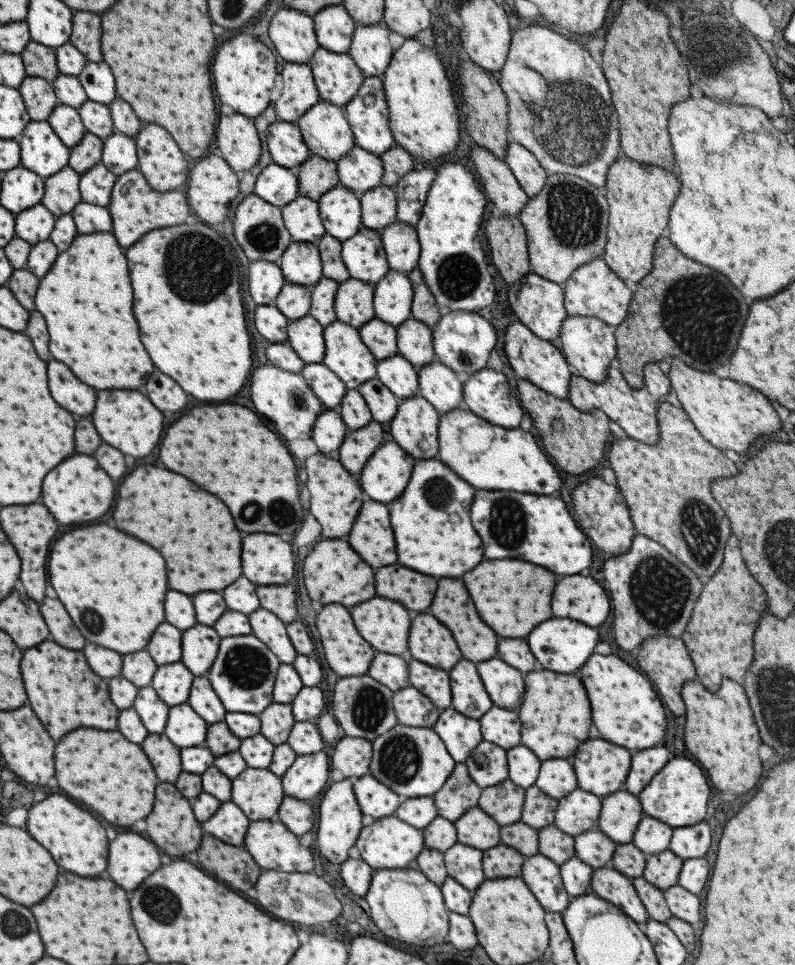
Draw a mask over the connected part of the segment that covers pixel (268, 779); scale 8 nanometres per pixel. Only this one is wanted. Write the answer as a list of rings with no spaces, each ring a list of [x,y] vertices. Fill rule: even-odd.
[[[245,768],[236,778],[231,780],[231,802],[236,804],[249,821],[272,820],[284,794],[280,778],[275,776],[268,768]]]

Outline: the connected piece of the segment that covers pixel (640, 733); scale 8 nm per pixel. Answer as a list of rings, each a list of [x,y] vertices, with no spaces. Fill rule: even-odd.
[[[613,654],[589,656],[589,660],[579,668],[579,674],[581,684],[589,696],[591,720],[599,732],[599,738],[627,750],[651,748],[661,740],[665,734],[665,714],[657,694],[645,676],[635,672],[629,664]]]

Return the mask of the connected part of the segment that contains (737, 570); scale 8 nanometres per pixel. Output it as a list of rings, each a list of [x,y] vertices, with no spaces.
[[[729,534],[725,552],[717,572],[702,580],[701,591],[693,603],[693,611],[681,640],[685,644],[689,659],[694,666],[694,680],[705,689],[715,692],[721,679],[729,678],[741,683],[747,666],[753,659],[753,631],[757,627],[759,614],[767,606],[761,585],[753,579],[739,556],[737,538]]]

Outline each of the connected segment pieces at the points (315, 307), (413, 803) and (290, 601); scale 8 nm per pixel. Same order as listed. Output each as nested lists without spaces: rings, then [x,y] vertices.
[[[321,277],[314,285],[310,295],[309,316],[312,316],[321,326],[327,326],[335,321],[333,298],[338,283],[335,280]]]
[[[413,797],[401,799],[392,814],[416,829],[424,829],[437,816],[432,797]]]
[[[275,585],[271,588],[255,586],[255,594],[259,598],[259,606],[269,610],[281,622],[287,624],[291,620],[298,620],[295,609],[295,594],[293,594],[291,586]]]

